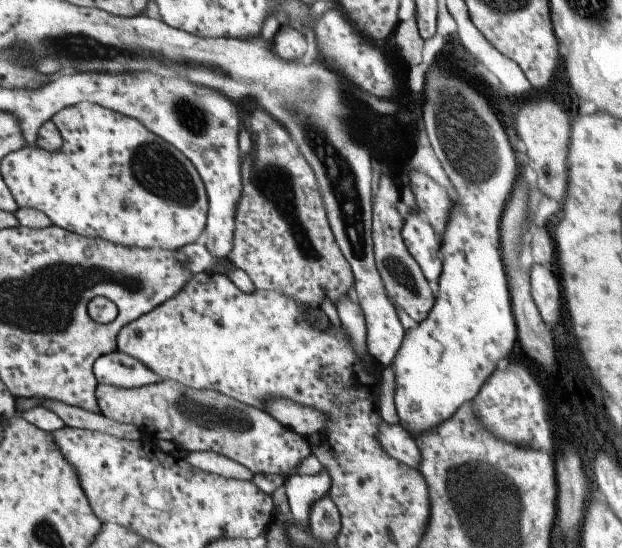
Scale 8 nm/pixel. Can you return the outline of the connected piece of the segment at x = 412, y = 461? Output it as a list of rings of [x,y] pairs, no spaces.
[[[384,421],[379,428],[379,441],[390,456],[419,470],[422,458],[419,444],[400,422],[391,425]]]

